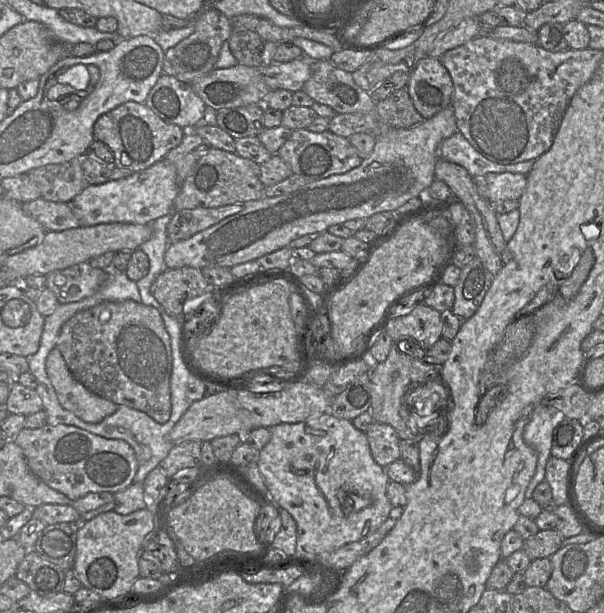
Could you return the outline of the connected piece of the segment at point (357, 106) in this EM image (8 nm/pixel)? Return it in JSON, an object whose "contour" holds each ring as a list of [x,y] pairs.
{"contour":[[[330,60],[311,61],[311,76],[302,90],[315,102],[331,107],[335,113],[363,112],[376,115],[376,102],[370,93],[355,83],[352,73],[337,68]]]}

